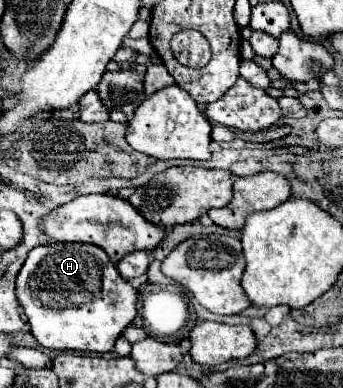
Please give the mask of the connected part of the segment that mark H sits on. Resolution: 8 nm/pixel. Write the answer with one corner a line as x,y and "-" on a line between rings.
81,242
33,248
17,274
17,300
27,314
31,334
43,348
49,350
83,350
101,354
111,352
115,340
137,316
137,290
121,278
115,264
99,246

